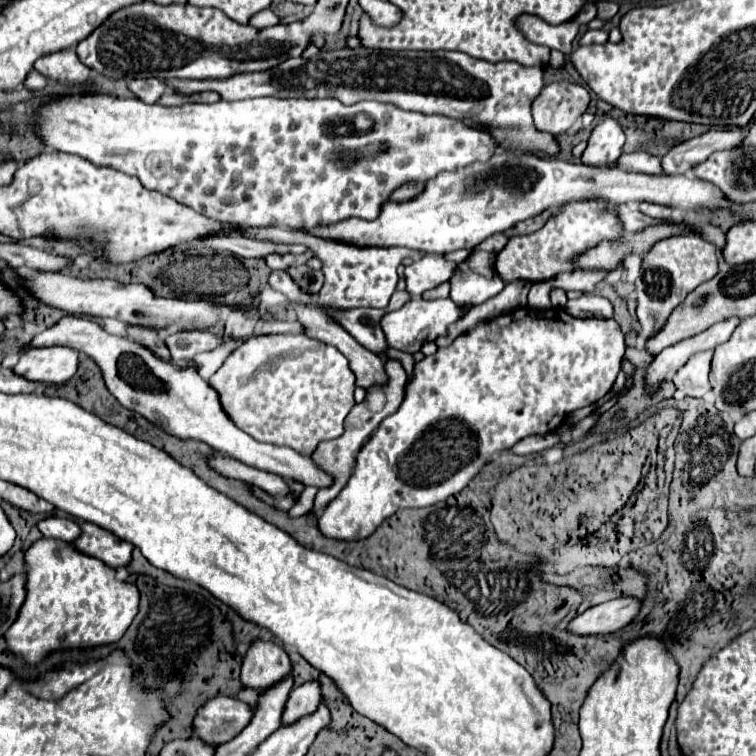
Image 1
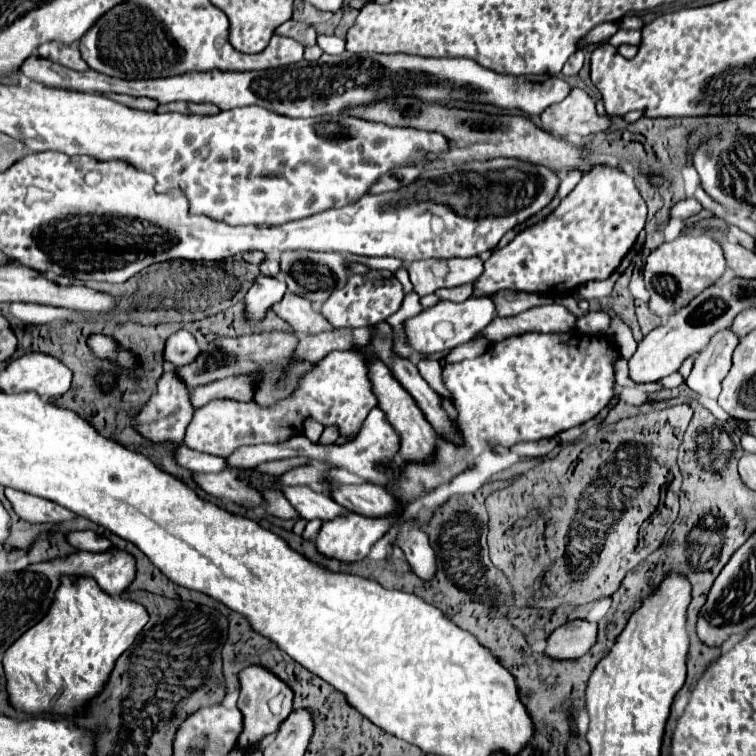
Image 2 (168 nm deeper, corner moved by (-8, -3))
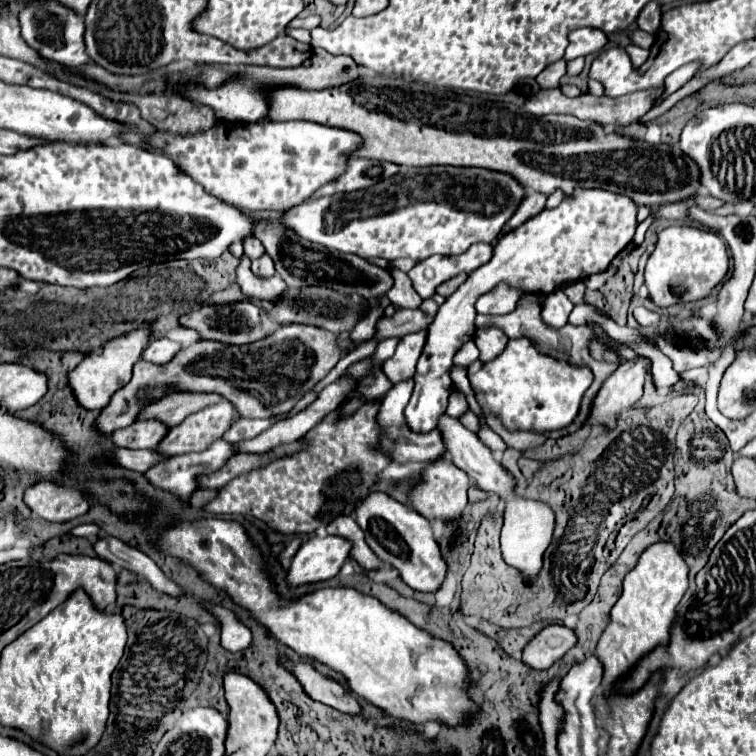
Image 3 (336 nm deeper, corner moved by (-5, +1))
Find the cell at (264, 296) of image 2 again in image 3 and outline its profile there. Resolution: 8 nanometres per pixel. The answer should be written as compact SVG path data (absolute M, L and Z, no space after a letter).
M263 254L261 258L255 258L253 264L251 264L251 270L257 274L257 276L263 276L263 278L269 278L275 274L275 268L273 268L273 260Z

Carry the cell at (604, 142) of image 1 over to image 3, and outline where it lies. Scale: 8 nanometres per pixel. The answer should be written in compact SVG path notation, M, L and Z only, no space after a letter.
M575 190L573 198L565 198L557 208L553 210L543 210L541 214L537 214L537 218L531 218L529 222L525 222L525 226L515 228L511 232L507 232L495 246L493 250L493 258L483 264L481 268L477 268L475 272L469 274L469 278L463 282L463 286L453 292L447 302L439 308L433 324L429 326L429 336L423 348L423 354L417 362L417 372L415 372L415 390L413 396L405 408L405 424L409 430L425 434L437 428L441 414L445 414L447 410L447 398L449 398L449 386L451 382L451 366L453 366L453 356L457 354L457 350L469 342L475 334L475 302L481 294L493 290L499 282L509 282L511 286L523 286L529 292L543 292L543 294L551 294L553 290L561 288L567 282L575 282L575 280L585 280L591 274L603 272L607 270L609 262L633 240L637 222L635 222L635 214L637 214L637 206L633 206L633 202L629 202L629 198L613 194L613 192L601 192L601 190Z

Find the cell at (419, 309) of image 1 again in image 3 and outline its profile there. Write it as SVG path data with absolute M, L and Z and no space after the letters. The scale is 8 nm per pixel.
M507 282L497 284L491 292L483 294L475 303L477 314L483 316L501 316L501 314L509 314L517 308L517 302L521 300L521 296L525 296L527 290L521 286L511 286Z

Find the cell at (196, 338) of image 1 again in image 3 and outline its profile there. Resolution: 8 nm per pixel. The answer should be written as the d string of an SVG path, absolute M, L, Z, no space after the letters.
M153 338L149 342L149 346L143 350L141 358L151 364L165 364L173 358L173 354L177 354L179 348L181 348L181 344L177 344L169 338Z

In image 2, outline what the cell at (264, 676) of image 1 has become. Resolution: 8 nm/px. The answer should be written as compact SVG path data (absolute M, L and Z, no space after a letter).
M256 664L244 668L240 672L240 696L238 696L238 708L244 714L244 730L238 738L238 746L248 746L248 742L260 742L264 736L276 732L280 722L288 718L288 714L292 712L292 702L294 702L292 688L282 678L272 674L266 666Z

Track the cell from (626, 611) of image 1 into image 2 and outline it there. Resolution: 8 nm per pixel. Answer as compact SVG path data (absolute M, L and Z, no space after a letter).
M578 618L552 632L552 636L548 638L546 654L556 660L574 660L586 654L594 646L596 638L598 624Z

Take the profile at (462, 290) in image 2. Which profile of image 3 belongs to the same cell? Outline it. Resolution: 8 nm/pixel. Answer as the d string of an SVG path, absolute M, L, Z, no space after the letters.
M463 272L463 274L459 274L459 276L455 276L455 278L451 278L451 280L447 280L447 282L443 282L439 288L437 288L437 294L441 294L441 296L451 296L463 282L467 280L467 274Z

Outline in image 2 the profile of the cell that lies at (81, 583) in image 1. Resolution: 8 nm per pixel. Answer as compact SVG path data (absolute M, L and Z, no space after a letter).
M62 576L54 602L46 616L36 626L32 626L32 630L26 630L8 648L8 652L4 652L2 664L6 670L8 680L6 688L10 704L28 714L40 712L56 712L64 716L76 714L90 698L94 698L102 690L116 658L124 650L128 650L128 646L132 646L132 642L136 640L138 632L144 628L146 622L148 612L140 602L106 594L90 576Z

